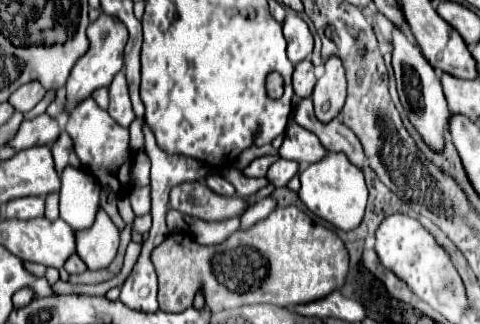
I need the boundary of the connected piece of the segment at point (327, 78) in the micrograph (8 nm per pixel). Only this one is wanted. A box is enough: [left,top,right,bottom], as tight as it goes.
[312,57,346,123]

